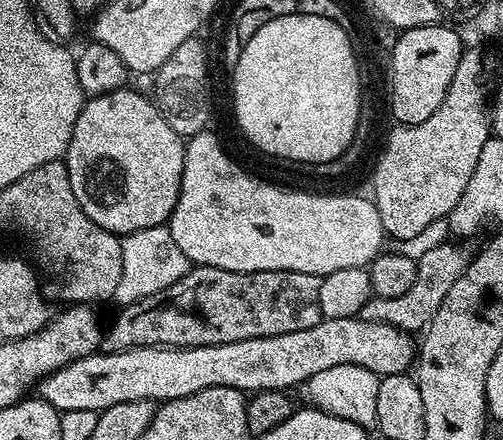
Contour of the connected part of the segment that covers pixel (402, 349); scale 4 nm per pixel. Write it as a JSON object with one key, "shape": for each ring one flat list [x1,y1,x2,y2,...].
{"shape":[[359,315,343,319,327,317,304,331,239,339,235,343,186,349,140,345,118,353,98,351,67,363,67,367,59,367,59,371,48,373,39,383,39,397,61,413,100,411,115,407,115,403,131,403,135,399,154,403,183,399,207,387,235,387,246,395,260,393,263,389,289,391,292,385,304,386,311,375,319,375,319,371,344,365,367,367,367,371,382,378,406,372,414,361,415,337,406,329,365,321]]}

